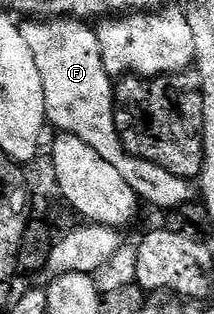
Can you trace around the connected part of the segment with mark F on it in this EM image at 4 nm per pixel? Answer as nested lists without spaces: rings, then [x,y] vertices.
[[[29,19],[21,25],[23,39],[27,39],[27,47],[31,47],[31,55],[35,55],[35,64],[43,79],[46,122],[61,133],[83,139],[91,151],[107,159],[144,204],[146,201],[164,211],[180,210],[185,207],[181,205],[195,197],[194,186],[192,189],[186,178],[171,175],[153,163],[140,161],[125,150],[113,118],[115,81],[107,67],[103,67],[96,28],[88,29],[85,25],[88,24],[81,19]]]

